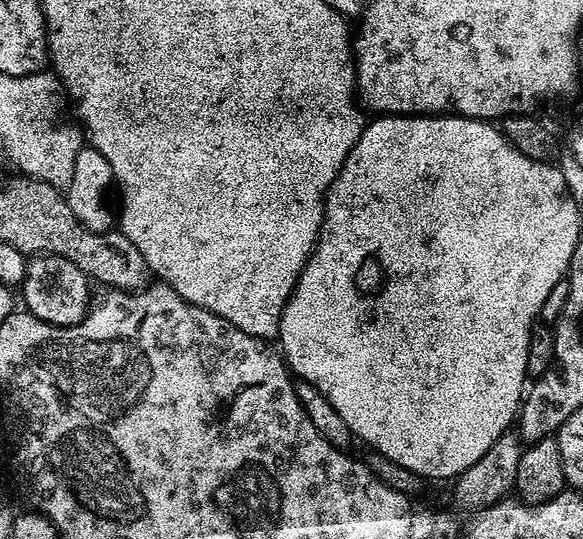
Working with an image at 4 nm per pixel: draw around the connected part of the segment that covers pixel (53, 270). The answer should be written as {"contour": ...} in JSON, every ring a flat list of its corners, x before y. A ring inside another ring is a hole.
{"contour":[[34,254,25,263,25,278,19,294,25,297,24,309,52,326,74,326,85,318,91,305,90,279,71,260,54,254]]}

